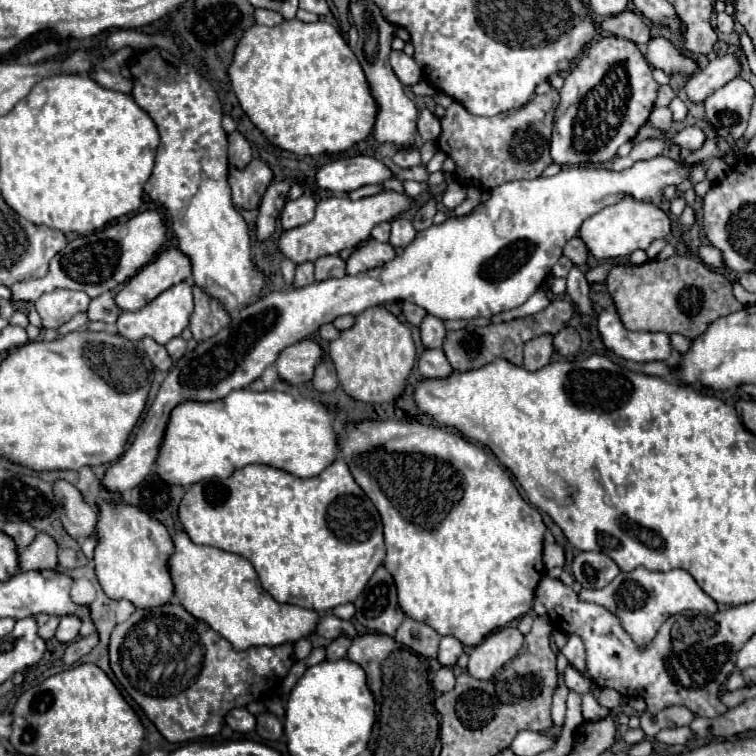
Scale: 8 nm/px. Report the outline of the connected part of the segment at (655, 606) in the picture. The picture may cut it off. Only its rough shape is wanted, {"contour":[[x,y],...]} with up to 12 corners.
{"contour":[[687,570],[621,572],[579,598],[615,614],[639,648],[683,610],[717,602]]}

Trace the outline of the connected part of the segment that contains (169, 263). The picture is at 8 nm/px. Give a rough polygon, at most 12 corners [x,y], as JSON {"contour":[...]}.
{"contour":[[167,248],[117,292],[121,310],[187,280],[189,258]]}

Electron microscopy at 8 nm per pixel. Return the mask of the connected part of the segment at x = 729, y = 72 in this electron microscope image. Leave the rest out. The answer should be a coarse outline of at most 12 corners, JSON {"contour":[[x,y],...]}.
{"contour":[[735,56],[715,58],[685,84],[687,98],[703,104],[739,76]]}

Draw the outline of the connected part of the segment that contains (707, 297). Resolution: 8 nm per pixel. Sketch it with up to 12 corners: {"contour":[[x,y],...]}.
{"contour":[[681,254],[615,264],[627,330],[695,340],[743,308],[731,282]]}

